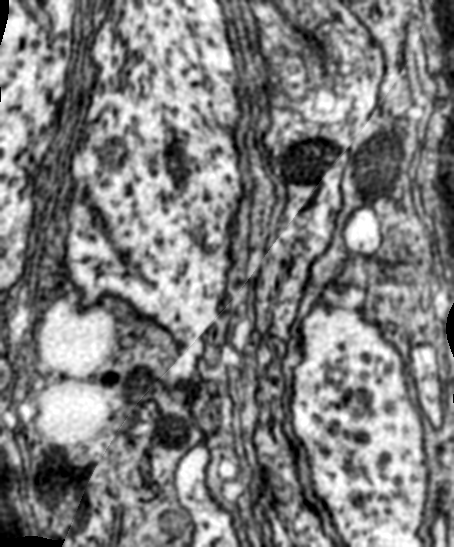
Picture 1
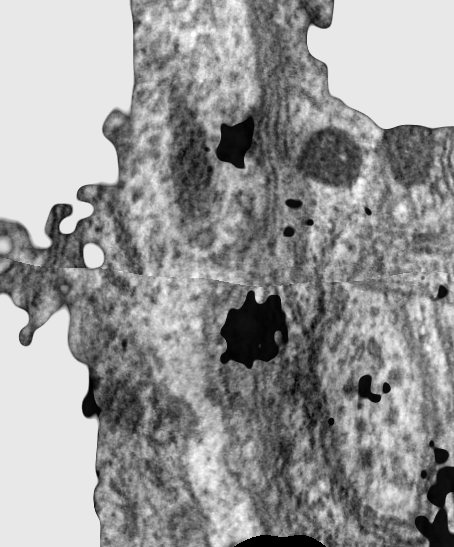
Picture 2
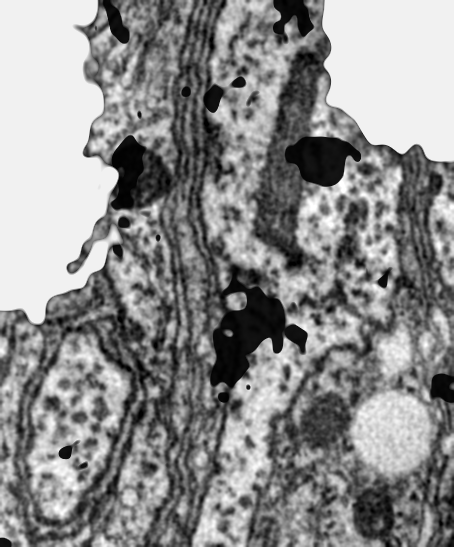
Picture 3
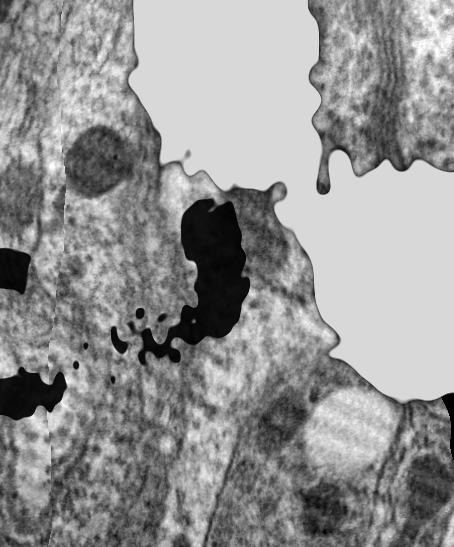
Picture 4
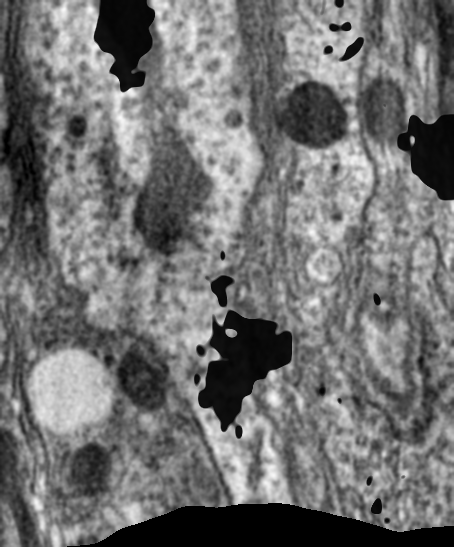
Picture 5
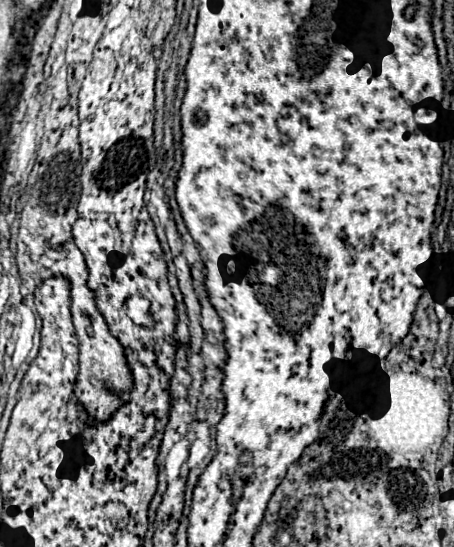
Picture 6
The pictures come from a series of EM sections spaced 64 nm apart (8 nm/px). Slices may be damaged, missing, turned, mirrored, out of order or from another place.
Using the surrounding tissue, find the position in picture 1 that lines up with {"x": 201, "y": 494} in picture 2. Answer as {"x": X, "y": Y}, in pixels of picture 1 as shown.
{"x": 186, "y": 500}

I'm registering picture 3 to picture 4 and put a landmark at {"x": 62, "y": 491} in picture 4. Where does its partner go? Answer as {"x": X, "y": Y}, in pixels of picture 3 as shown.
{"x": 90, "y": 504}

